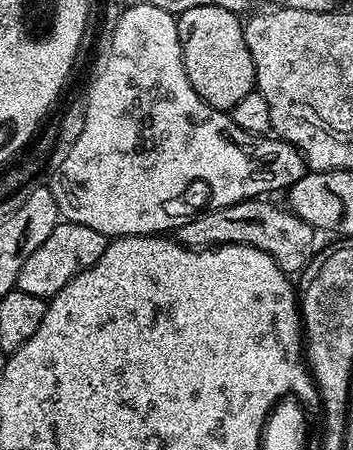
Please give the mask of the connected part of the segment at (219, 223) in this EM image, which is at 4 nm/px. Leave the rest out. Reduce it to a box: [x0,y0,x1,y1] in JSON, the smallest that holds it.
[174,199,317,275]

